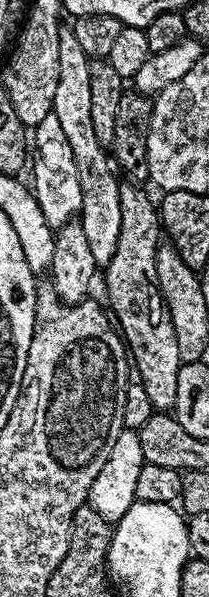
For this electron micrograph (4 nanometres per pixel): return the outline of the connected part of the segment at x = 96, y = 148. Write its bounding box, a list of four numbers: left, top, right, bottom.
[51,28,121,268]

